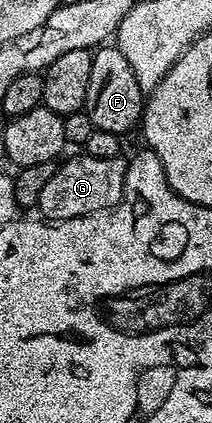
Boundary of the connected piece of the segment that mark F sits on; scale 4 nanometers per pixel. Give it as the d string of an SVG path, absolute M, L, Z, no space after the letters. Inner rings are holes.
M105 44L93 53L90 64L90 84L86 87L86 100L84 110L90 116L93 127L102 132L114 132L121 136L127 135L127 130L132 130L141 125L144 116L144 104L146 101L146 91L138 84L134 76L134 68L126 64L126 56L114 44Z

